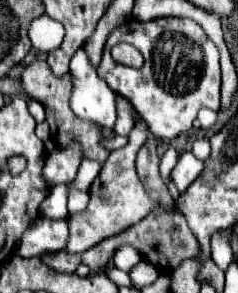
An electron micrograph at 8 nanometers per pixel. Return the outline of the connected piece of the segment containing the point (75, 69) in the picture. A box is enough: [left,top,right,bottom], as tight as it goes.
[69,48,117,129]

